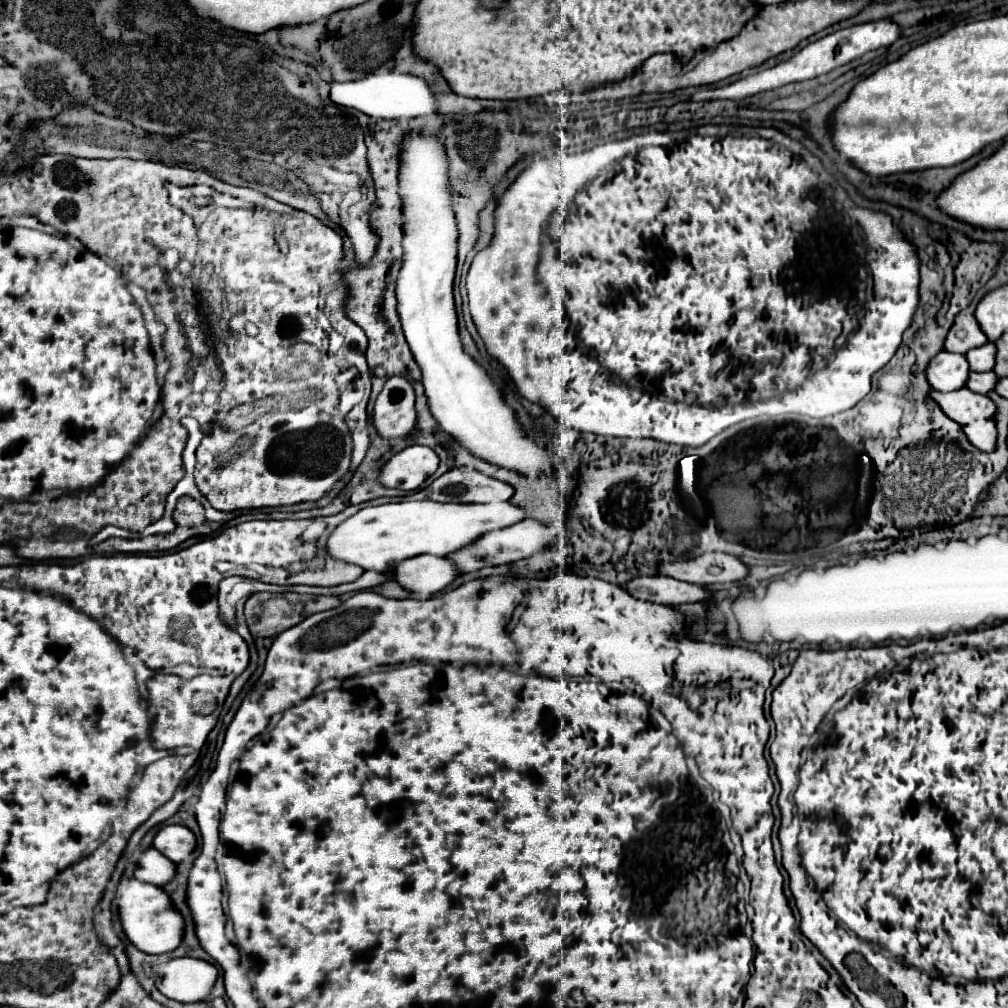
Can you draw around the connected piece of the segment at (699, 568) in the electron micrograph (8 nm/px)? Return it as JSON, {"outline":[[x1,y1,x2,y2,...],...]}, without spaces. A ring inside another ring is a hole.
{"outline":[[705,552,693,560,677,560,659,564,659,576,671,576,675,580,711,586,725,582,741,582,747,576,747,566,723,552]]}

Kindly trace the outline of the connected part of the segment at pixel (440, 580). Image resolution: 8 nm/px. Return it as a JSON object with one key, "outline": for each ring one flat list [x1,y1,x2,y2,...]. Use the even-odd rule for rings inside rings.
{"outline":[[415,556,411,560,403,560,399,568,395,568,395,580,409,592,419,594,437,594,447,588,457,576,457,570,451,560,443,556]]}

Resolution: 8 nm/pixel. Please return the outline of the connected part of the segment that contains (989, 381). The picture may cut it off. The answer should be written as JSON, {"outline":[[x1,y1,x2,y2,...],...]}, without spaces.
{"outline":[[971,372,971,376,967,378,967,388,971,392,979,392,979,394,987,394,993,390,997,382,997,376,995,372,985,372,985,374,977,374,977,372]]}

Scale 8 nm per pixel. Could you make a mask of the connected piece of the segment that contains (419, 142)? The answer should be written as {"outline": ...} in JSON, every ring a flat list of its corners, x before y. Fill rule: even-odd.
{"outline":[[409,134,401,146,401,168,399,168,399,194,403,198,403,266,397,278,397,312,403,322,405,338,411,346,411,352,423,372,423,386,429,398,429,408,439,426,459,440,469,452,475,456,499,464,503,468,511,468,523,472,527,476,539,474,545,464,553,462,553,454,541,448,537,442,529,440,523,428,519,426,515,412,503,402,501,392,493,384,493,380,475,364,475,360,463,352,459,328,457,328,457,314,453,302,453,276,457,266,457,224,455,214,451,208,451,192,447,180,447,156,443,146,433,140,431,136]]}

